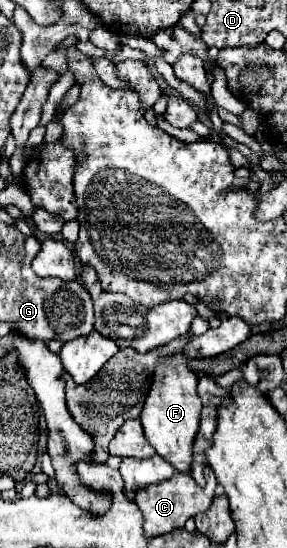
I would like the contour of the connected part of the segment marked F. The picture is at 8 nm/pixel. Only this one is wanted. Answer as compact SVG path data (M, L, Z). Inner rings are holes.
M182 352L162 356L156 364L150 392L146 396L146 404L140 416L148 442L154 446L154 450L162 458L166 458L180 472L190 470L192 442L194 442L194 436L198 432L198 422L200 422L202 402L198 398L196 384L198 384L198 376L190 370L188 358Z

